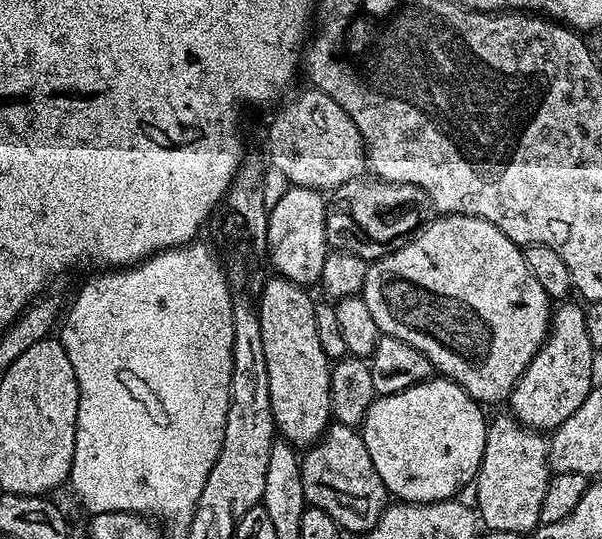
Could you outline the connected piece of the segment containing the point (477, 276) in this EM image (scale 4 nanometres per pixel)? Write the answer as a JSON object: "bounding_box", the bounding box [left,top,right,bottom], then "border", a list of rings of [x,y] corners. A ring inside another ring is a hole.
{"bounding_box":[361,215,553,406],"border":[[[440,215],[430,226],[422,228],[409,243],[401,246],[401,250],[368,263],[361,295],[365,306],[369,306],[369,311],[373,314],[373,322],[377,322],[382,335],[401,338],[401,342],[409,342],[409,346],[421,350],[421,354],[425,354],[425,358],[429,358],[431,367],[436,373],[452,380],[454,384],[460,384],[473,399],[479,401],[483,406],[495,404],[498,400],[506,401],[510,397],[515,383],[521,378],[521,374],[525,374],[529,362],[533,362],[537,350],[543,345],[547,333],[551,330],[553,301],[545,294],[545,286],[541,286],[541,282],[537,282],[537,278],[533,278],[533,273],[530,272],[523,257],[523,248],[514,244],[505,234],[501,234],[501,230],[497,230],[497,226],[493,226],[493,222],[485,222],[481,218],[472,216]]]}

